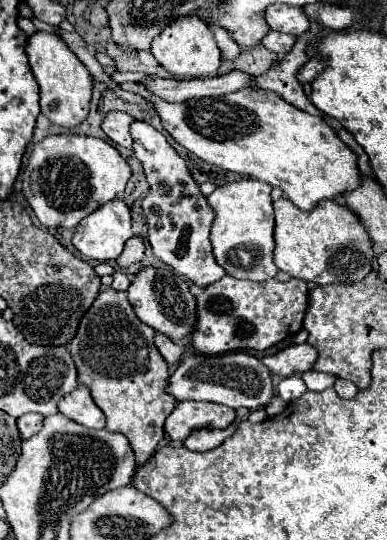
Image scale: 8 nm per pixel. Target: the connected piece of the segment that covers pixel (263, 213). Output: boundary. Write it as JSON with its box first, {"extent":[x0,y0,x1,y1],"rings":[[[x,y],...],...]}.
{"extent":[208,178,278,282],"rings":[[[242,178],[226,182],[208,196],[208,202],[216,212],[210,234],[214,256],[216,262],[234,278],[262,282],[274,278],[278,272],[274,264],[274,208],[270,190],[272,186],[266,182]]]}

